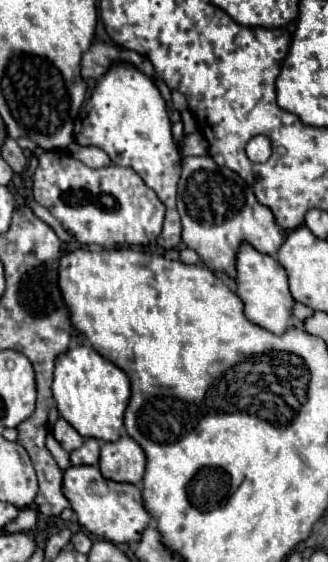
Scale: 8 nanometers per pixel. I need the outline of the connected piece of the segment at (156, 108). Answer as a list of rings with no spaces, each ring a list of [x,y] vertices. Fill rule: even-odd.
[[[119,62],[103,74],[97,82],[91,98],[85,104],[87,118],[75,126],[74,140],[81,146],[97,146],[109,154],[115,166],[133,168],[143,182],[155,190],[159,200],[165,204],[165,222],[157,238],[163,250],[177,248],[181,244],[181,222],[175,210],[175,190],[181,174],[181,152],[171,134],[171,120],[167,116],[165,100],[157,86],[143,74],[135,70],[129,62]]]

